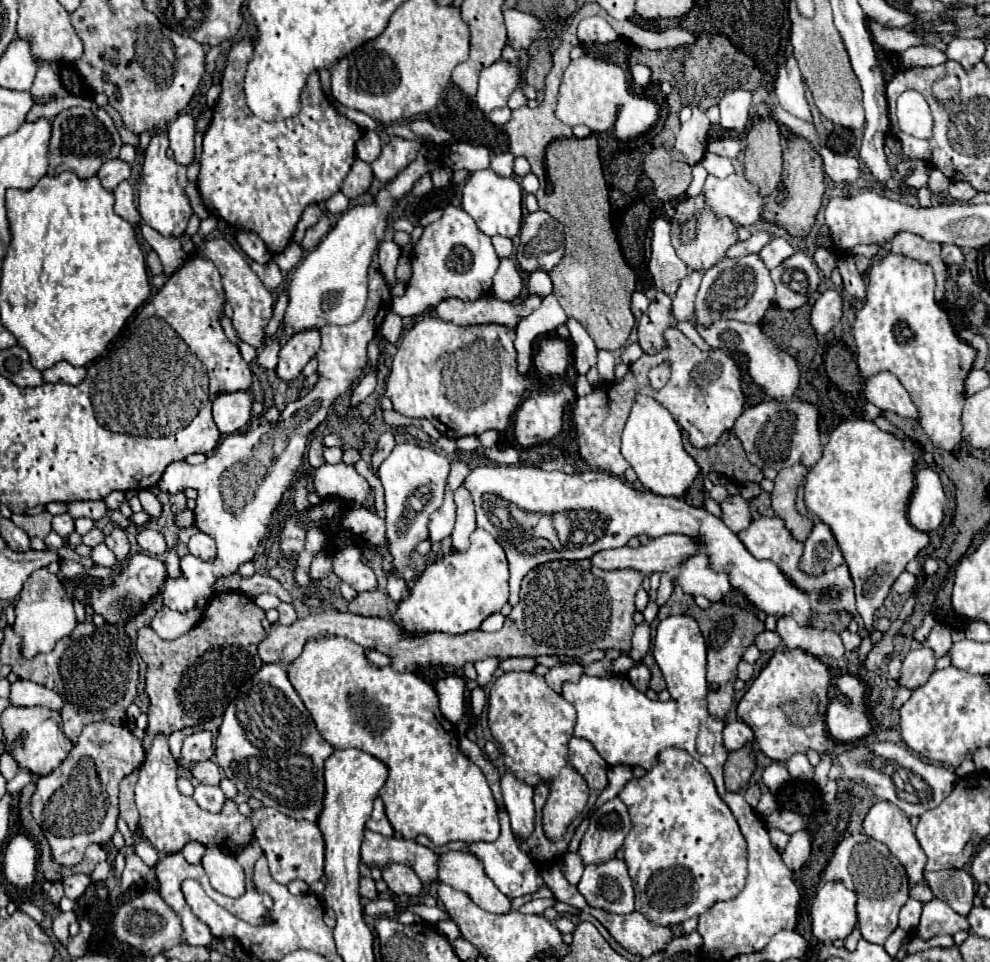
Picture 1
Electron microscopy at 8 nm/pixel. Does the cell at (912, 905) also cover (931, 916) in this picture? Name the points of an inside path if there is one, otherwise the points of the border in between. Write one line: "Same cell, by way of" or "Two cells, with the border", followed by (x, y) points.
Two cells, with the border (914, 933), (915, 930), (918, 928), (921, 919), (923, 904)

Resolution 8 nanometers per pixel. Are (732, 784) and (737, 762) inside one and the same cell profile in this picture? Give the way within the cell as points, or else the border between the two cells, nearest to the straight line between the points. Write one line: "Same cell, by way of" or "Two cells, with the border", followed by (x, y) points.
Same cell, by way of (736, 773)

